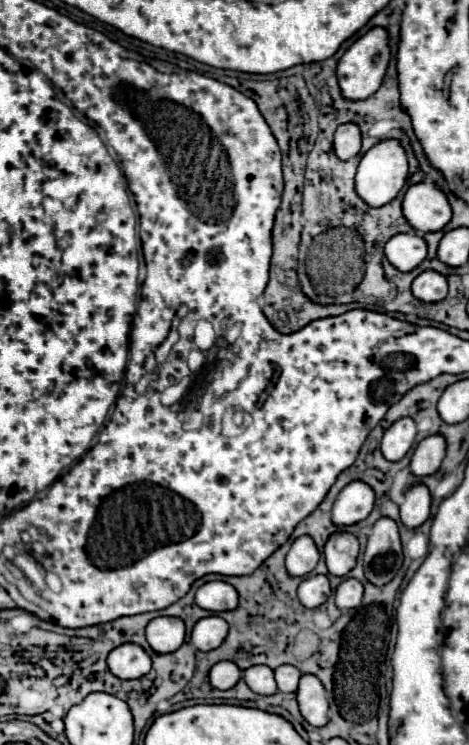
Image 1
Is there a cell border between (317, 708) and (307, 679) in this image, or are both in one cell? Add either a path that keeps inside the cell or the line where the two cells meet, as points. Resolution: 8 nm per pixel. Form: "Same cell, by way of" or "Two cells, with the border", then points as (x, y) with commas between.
Same cell, by way of (317, 694)

